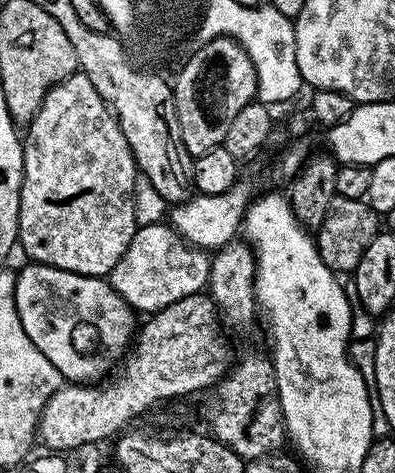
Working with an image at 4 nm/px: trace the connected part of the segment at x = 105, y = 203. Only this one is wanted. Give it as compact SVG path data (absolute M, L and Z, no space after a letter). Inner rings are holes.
M81 70L68 78L64 78L64 82L60 82L56 86L52 86L52 90L48 90L40 110L34 115L24 132L24 159L22 161L22 189L20 190L17 238L20 248L23 248L30 255L29 259L35 264L47 264L53 268L68 270L85 276L109 277L111 270L116 266L116 262L120 262L124 250L128 250L134 233L139 229L134 213L135 175L136 165L128 142L120 130L117 118L114 117L113 112L104 102L104 98L100 98L100 94L96 94L96 86L92 86L92 82L88 82L88 78Z

